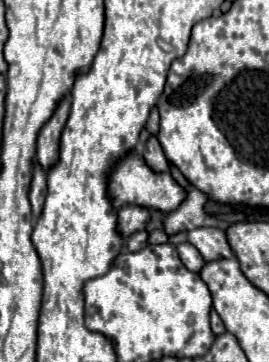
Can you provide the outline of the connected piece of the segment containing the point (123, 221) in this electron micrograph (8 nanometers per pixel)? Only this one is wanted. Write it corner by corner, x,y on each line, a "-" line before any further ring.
134,205
122,207
122,209
118,211
116,231
120,231
120,235
124,235
124,239
126,239
126,237
130,237
130,235
136,233
136,231
144,231
148,219
150,219
150,211
148,211
148,209
134,207

